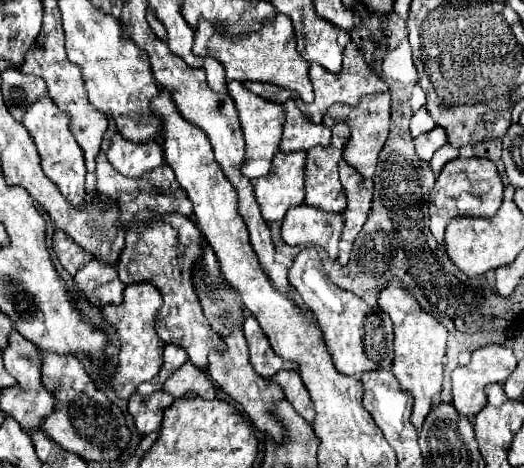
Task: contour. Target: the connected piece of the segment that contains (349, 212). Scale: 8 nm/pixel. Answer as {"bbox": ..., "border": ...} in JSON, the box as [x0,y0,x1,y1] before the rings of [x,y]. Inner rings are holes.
{"bbox":[337,160,373,266],"border":[[[341,160],[337,166],[339,166],[339,180],[341,180],[341,186],[347,196],[347,208],[343,212],[345,226],[343,226],[343,234],[339,238],[339,264],[345,266],[349,262],[353,240],[361,232],[361,228],[367,220],[367,212],[371,208],[373,180],[357,174],[355,168],[351,168],[345,160]]]}

